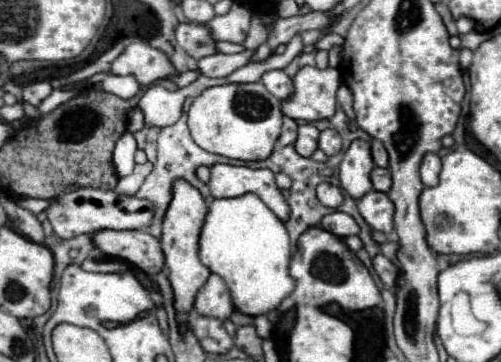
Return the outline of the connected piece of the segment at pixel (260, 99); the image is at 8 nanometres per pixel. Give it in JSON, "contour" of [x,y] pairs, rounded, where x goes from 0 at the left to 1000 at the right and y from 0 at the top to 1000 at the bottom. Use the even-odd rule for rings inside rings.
{"contour":[[[461,229],[421,240],[385,273],[377,296],[377,356],[385,390],[417,423],[477,445],[533,439],[561,367],[561,279],[545,268],[525,229]]]}

